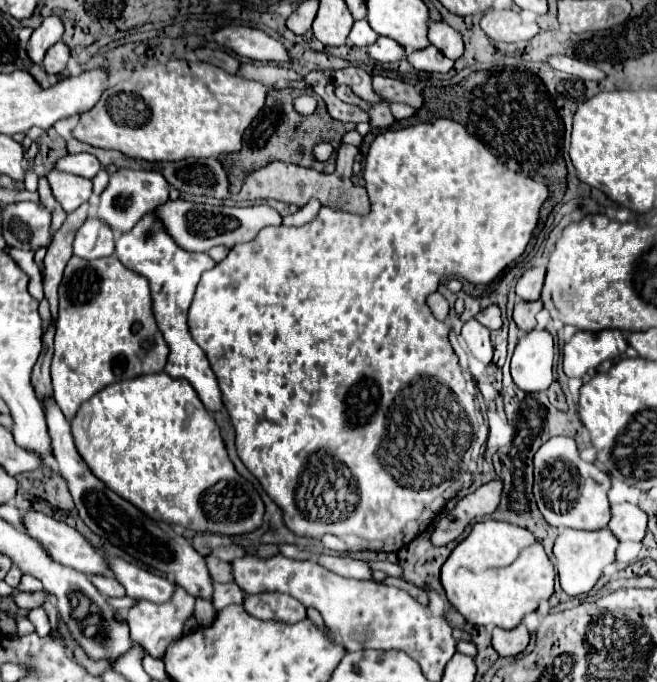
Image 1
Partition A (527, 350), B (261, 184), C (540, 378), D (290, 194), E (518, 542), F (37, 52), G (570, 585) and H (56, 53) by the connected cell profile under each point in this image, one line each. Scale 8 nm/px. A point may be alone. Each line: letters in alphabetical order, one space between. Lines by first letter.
A C
B D
E
F
G
H

